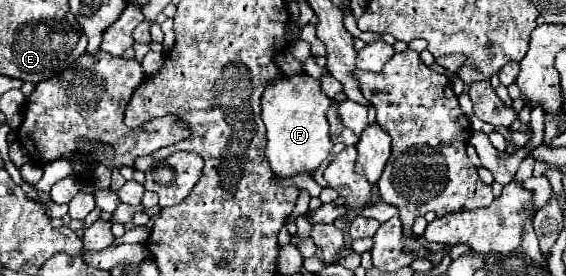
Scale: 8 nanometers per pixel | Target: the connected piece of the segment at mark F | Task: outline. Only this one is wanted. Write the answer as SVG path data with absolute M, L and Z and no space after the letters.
M307 74L291 78L285 76L265 88L261 102L261 118L267 128L265 156L277 176L291 178L297 174L315 172L319 164L329 156L333 148L329 138L329 124L325 118L329 102L331 100L321 92L319 80Z

